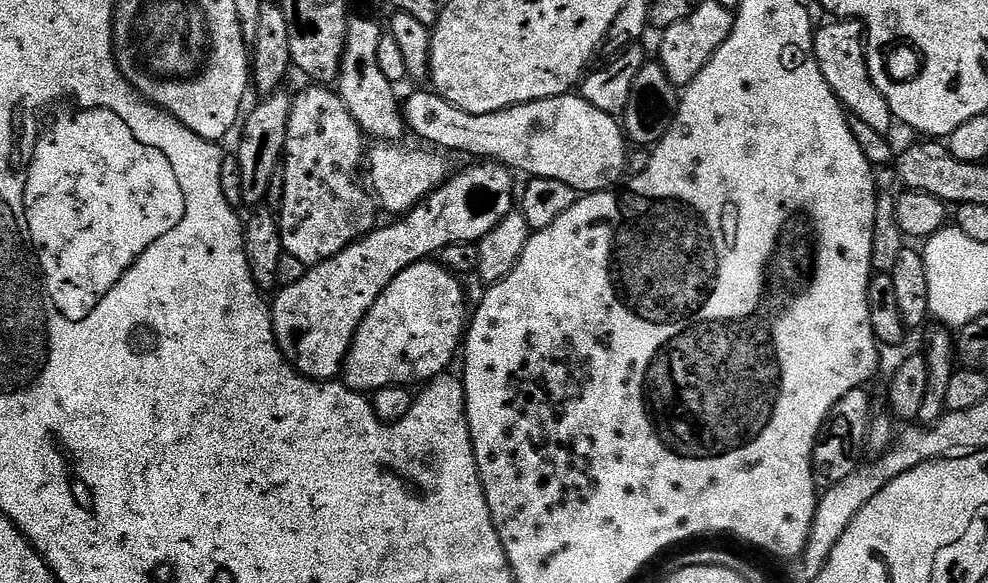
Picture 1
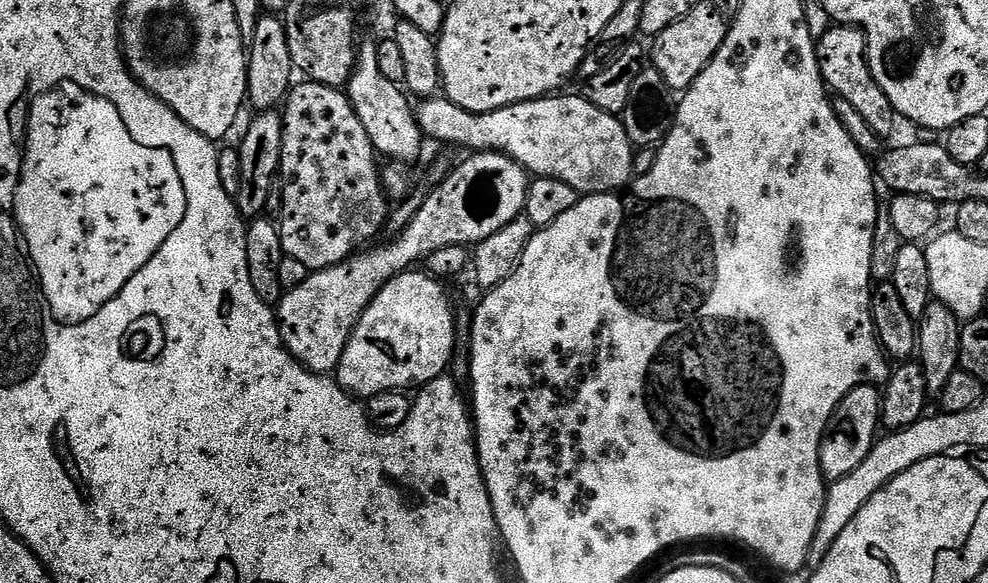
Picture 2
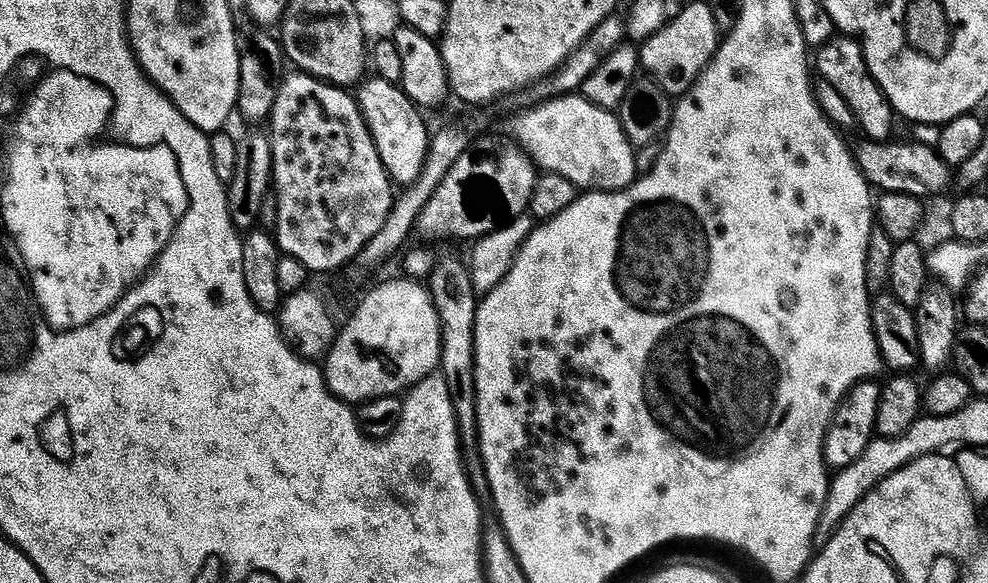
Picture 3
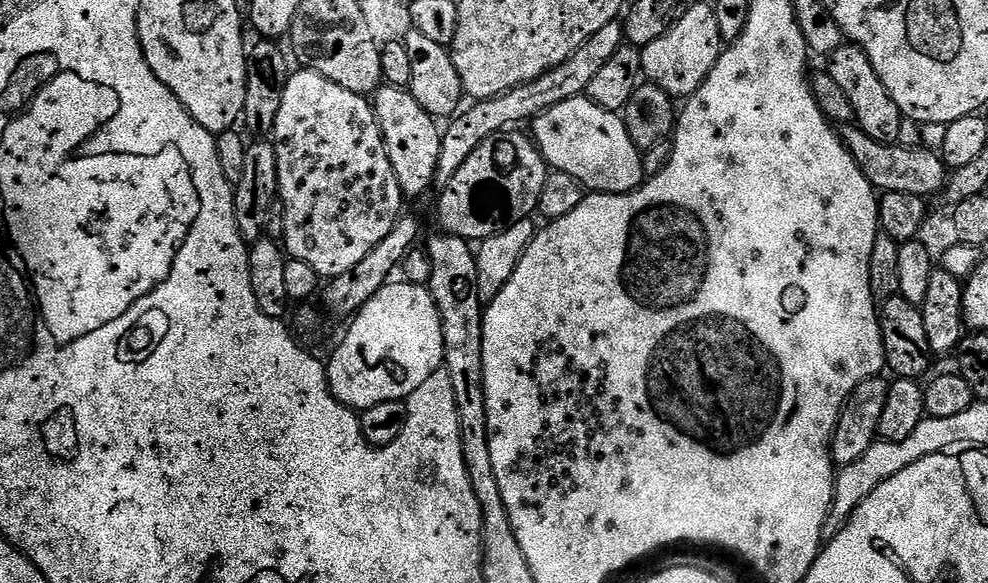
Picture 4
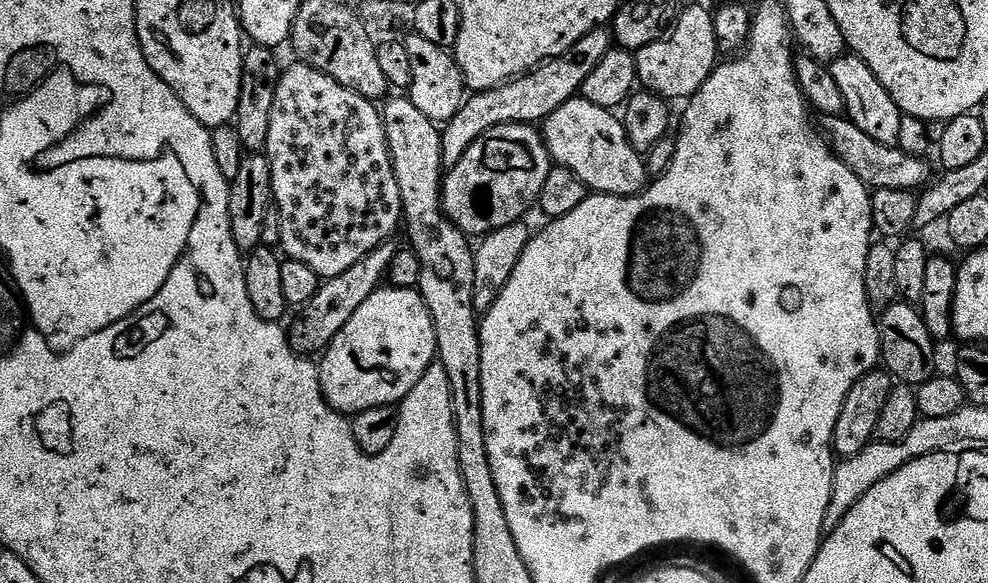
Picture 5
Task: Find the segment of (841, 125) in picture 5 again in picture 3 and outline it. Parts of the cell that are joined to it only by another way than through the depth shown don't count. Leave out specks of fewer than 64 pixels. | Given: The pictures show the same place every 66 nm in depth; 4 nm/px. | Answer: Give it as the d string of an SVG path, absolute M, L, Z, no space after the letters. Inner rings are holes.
M861 139L860 145L855 145L854 155L860 172L867 178L873 189L881 193L893 192L894 194L910 194L925 198L928 196L947 193L948 183L954 180L954 172L950 165L942 157L935 147L927 148L924 144L896 144L897 142L881 142L879 140Z

